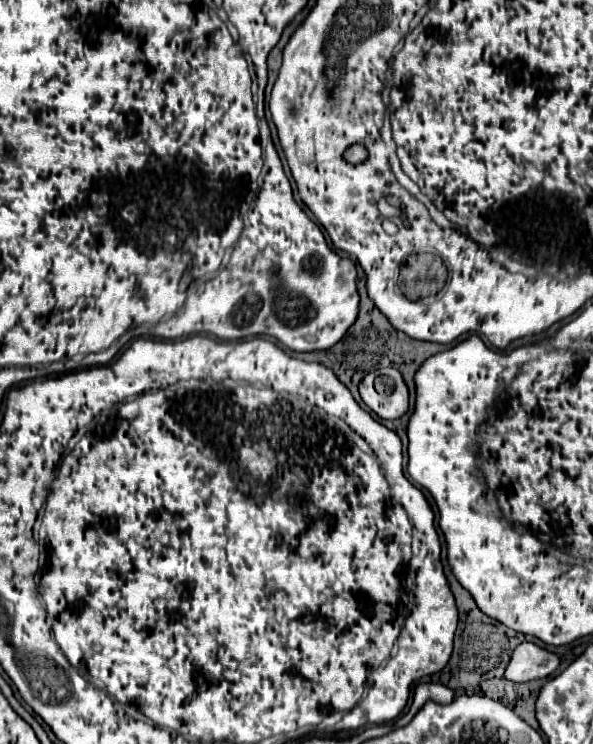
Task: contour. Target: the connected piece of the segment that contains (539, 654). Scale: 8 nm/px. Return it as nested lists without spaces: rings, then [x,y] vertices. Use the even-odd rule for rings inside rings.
[[[523,642],[513,650],[503,678],[511,682],[539,680],[539,678],[547,678],[549,674],[553,674],[557,666],[559,666],[557,654],[547,652],[545,648],[539,648],[537,644]]]

